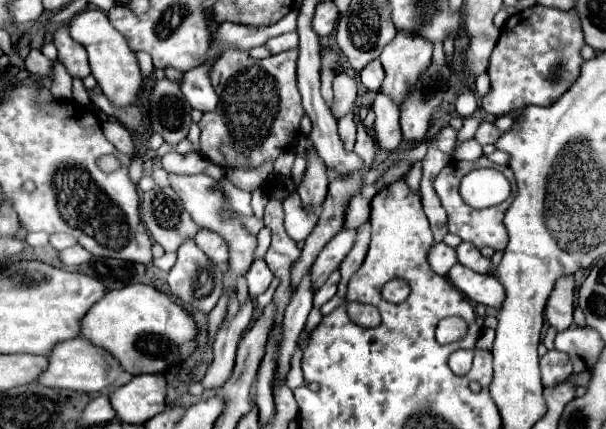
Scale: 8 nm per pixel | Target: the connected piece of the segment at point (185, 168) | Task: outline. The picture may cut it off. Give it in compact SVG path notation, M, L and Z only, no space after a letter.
M167 152L161 158L161 166L167 172L175 172L175 174L199 174L209 166L209 160L203 158L203 154L199 152L191 152L191 154Z

